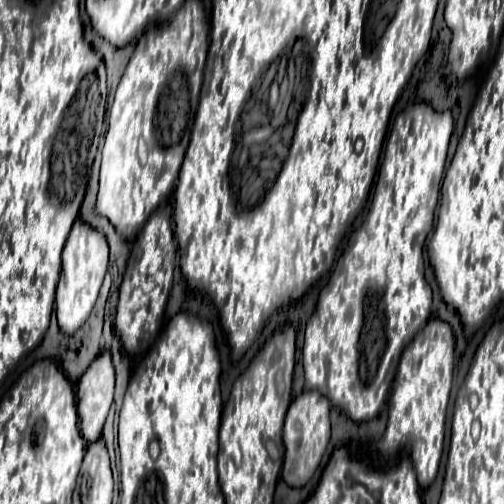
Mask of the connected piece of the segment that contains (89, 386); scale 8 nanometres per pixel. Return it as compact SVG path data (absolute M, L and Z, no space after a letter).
M104 350L86 370L76 386L80 434L88 444L102 436L104 422L114 404L114 366Z

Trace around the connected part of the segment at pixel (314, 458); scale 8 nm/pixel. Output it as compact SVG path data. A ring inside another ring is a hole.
M304 390L288 408L284 424L284 446L286 458L282 478L288 486L306 486L306 482L318 470L322 456L330 442L330 402L318 390Z

